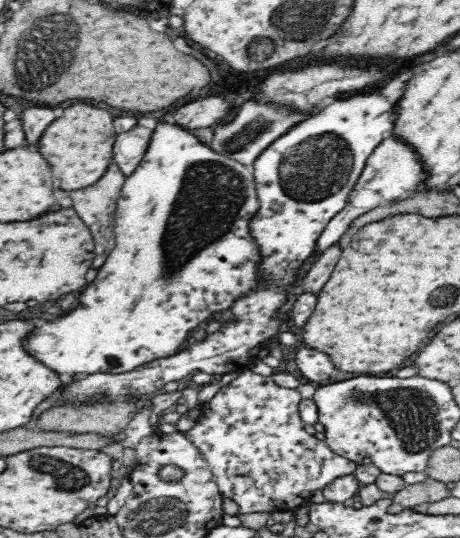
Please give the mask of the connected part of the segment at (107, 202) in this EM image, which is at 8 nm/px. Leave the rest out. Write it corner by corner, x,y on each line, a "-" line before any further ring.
112,163
110,169
104,173
104,177
98,183
90,185
88,189
80,189
80,191
72,191
70,193
70,197
74,201
74,209
84,219
84,223
90,227
91,234
94,237
94,243
96,243
96,259
94,259
94,265
92,267
96,267
96,269
102,267
102,263
110,255
110,249
114,249
115,211
125,179
126,175
120,171
120,167
116,167
116,163

